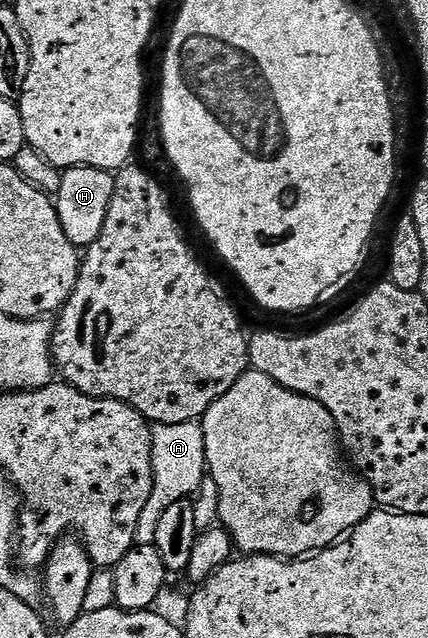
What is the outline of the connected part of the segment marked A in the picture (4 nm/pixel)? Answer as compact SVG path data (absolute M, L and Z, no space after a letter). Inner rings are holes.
M191 420L177 424L152 424L151 430L152 493L150 502L146 502L146 510L142 510L142 518L138 522L136 544L155 545L158 522L162 519L162 514L166 514L166 509L174 506L174 502L182 502L199 493L206 478L208 463L203 423Z

